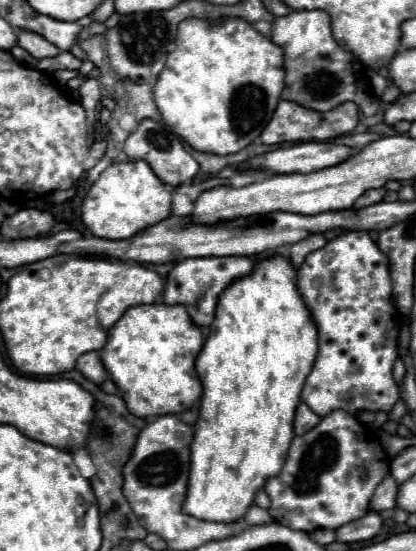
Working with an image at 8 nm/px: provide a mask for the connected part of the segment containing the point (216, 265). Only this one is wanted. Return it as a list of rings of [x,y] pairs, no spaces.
[[[225,256],[225,258],[187,258],[175,264],[167,276],[167,286],[163,294],[165,304],[183,304],[197,326],[209,326],[215,316],[215,304],[219,292],[227,288],[235,278],[251,272],[253,260],[245,256]]]

